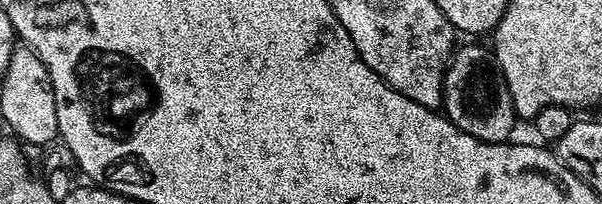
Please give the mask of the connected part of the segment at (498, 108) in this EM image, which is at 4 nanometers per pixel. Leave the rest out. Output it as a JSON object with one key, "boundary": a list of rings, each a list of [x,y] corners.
{"boundary":[[[460,46],[447,64],[443,78],[442,110],[457,129],[486,143],[506,143],[517,124],[513,97],[494,54],[483,47]]]}

